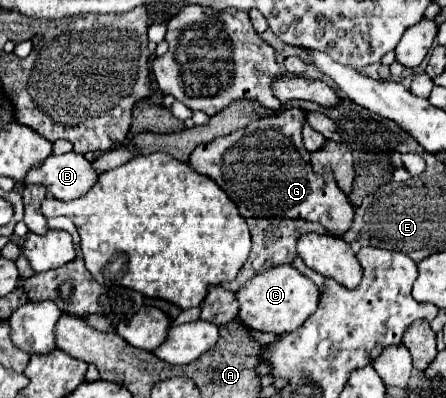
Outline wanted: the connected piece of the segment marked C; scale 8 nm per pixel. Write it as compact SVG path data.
M290 264L268 268L268 272L256 274L252 280L248 280L248 284L244 284L236 292L236 300L240 304L238 318L252 330L274 334L292 332L298 326L302 326L310 314L316 312L318 296L320 296L318 286L310 278L302 276Z

